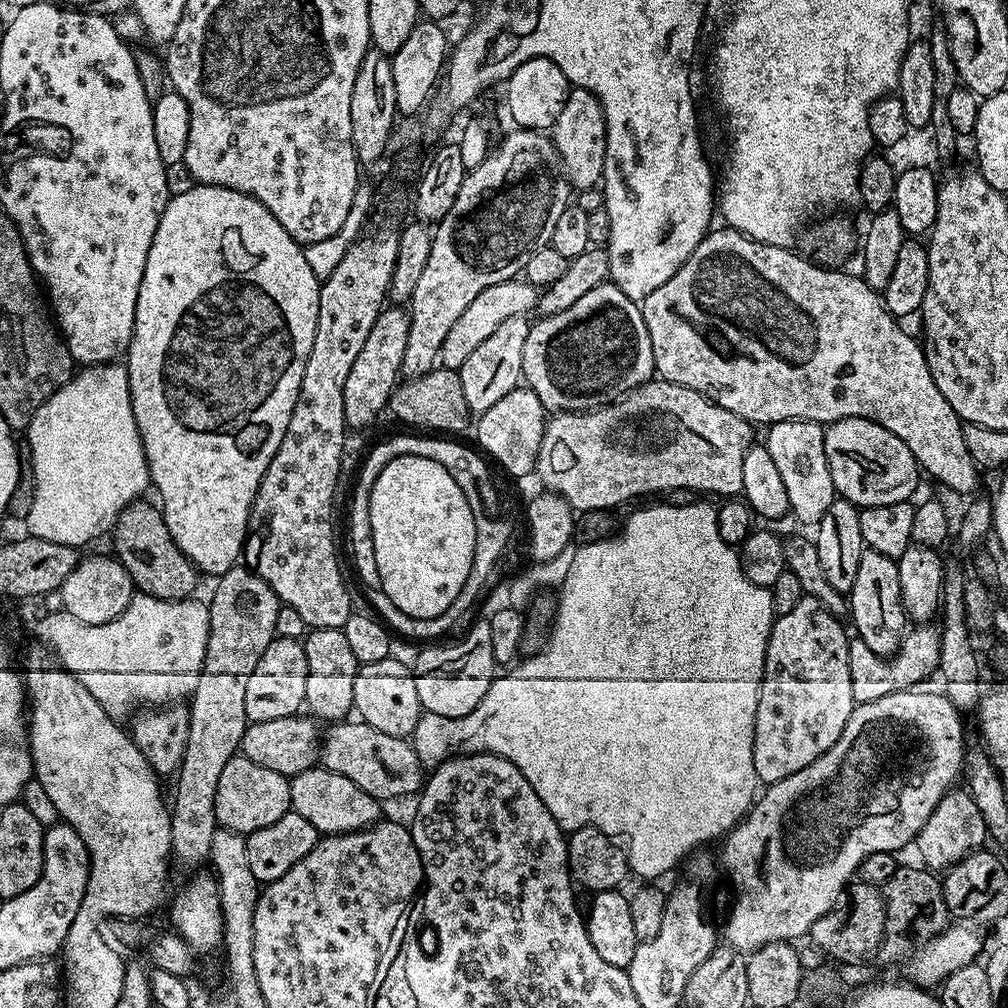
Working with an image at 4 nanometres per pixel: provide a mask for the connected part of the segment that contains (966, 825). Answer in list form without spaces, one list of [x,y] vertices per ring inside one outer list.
[[[949,790],[934,808],[934,814],[926,818],[926,826],[917,834],[914,849],[920,855],[919,863],[937,873],[952,868],[962,858],[985,847],[984,840],[989,839],[988,827],[982,818],[982,810],[974,802],[972,793],[967,790]]]

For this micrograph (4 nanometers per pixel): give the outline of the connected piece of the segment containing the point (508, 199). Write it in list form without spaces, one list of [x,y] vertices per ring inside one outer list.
[[[516,128],[489,151],[484,161],[474,169],[465,171],[462,190],[454,198],[454,206],[435,225],[430,246],[430,256],[419,276],[410,307],[409,333],[407,335],[403,375],[411,378],[424,375],[437,367],[440,347],[450,334],[450,326],[486,286],[498,286],[498,282],[519,277],[524,271],[530,254],[552,243],[554,225],[562,210],[570,203],[568,177],[560,163],[558,150],[552,144],[551,135],[534,128]]]

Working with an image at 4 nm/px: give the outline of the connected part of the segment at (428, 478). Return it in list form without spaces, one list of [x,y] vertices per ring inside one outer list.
[[[396,456],[374,478],[368,513],[383,599],[416,620],[438,618],[463,590],[474,558],[474,514],[462,486],[430,458]]]

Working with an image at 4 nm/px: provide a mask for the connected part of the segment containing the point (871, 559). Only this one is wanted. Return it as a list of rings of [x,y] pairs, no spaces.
[[[865,550],[862,562],[858,562],[858,578],[854,578],[850,593],[851,620],[856,627],[855,635],[866,642],[874,654],[891,658],[900,649],[906,631],[906,617],[896,561],[886,558],[884,554]]]

